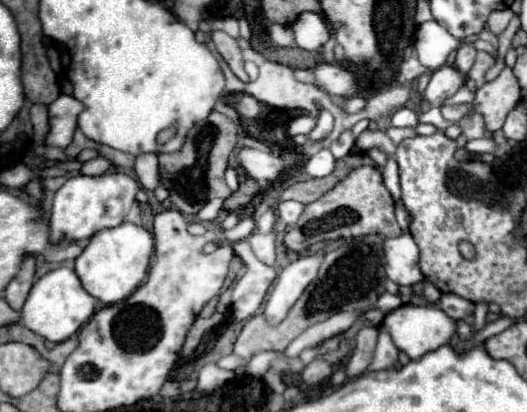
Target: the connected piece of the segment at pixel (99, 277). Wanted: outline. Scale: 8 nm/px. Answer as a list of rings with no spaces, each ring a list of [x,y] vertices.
[[[121,223],[113,229],[105,229],[91,237],[85,251],[75,261],[75,273],[79,275],[85,291],[105,305],[115,305],[127,299],[145,279],[149,259],[153,253],[153,237],[143,227],[133,223]]]

